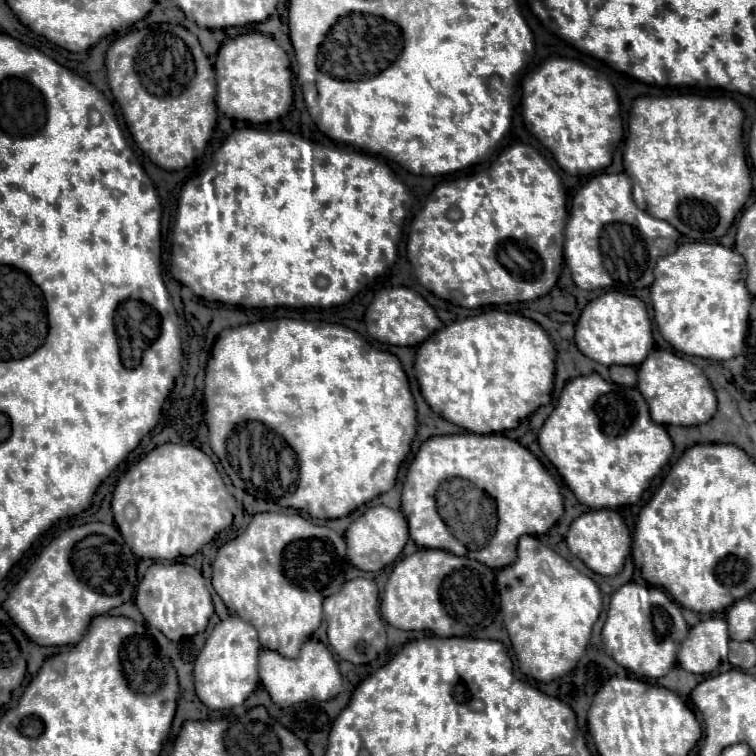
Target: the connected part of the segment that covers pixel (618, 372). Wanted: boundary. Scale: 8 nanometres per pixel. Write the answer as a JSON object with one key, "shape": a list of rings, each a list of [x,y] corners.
{"shape":[[[611,367],[609,369],[611,373],[611,381],[617,383],[617,385],[623,385],[623,387],[635,387],[637,383],[637,373],[635,373],[635,367]]]}

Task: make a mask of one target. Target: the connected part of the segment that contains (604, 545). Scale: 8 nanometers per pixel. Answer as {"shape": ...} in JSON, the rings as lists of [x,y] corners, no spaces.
{"shape":[[[599,509],[599,511],[587,511],[581,517],[577,517],[569,533],[565,537],[569,551],[579,557],[591,571],[603,575],[603,577],[613,577],[623,569],[623,563],[631,554],[632,535],[625,521],[617,511],[609,509]]]}

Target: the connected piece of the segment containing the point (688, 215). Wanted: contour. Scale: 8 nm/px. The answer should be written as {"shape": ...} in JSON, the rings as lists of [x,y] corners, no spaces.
{"shape":[[[729,97],[635,99],[623,151],[624,170],[634,184],[634,202],[647,203],[649,215],[669,221],[679,233],[695,241],[721,239],[752,191],[741,127],[743,111]]]}

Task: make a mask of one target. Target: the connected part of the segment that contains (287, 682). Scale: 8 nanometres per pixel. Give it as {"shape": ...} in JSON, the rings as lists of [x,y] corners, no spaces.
{"shape":[[[309,639],[297,659],[287,659],[271,649],[263,649],[259,653],[259,677],[273,703],[279,707],[291,707],[303,701],[329,701],[343,691],[337,661],[333,659],[331,651],[317,639]]]}

